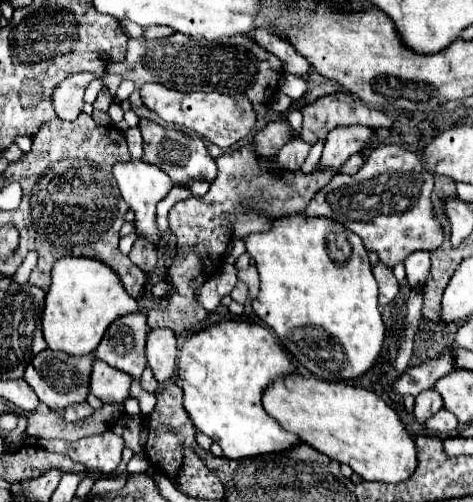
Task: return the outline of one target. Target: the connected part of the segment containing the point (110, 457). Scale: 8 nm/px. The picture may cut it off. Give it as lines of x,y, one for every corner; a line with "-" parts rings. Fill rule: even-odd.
107,430
107,432
99,434
99,436
81,438
81,440
77,440
77,442
51,440
51,442
47,442
45,446
49,448
49,444
53,446
53,450
61,450
63,454
71,456
75,462
79,462
79,464
87,466
89,470
99,470
99,472
105,472
105,474
113,472
113,470
115,470
115,468
121,464
121,452
123,452
123,448
125,448
125,442
123,442
123,438
121,438
121,436
117,436
117,434
115,434
115,432
111,432
111,430

